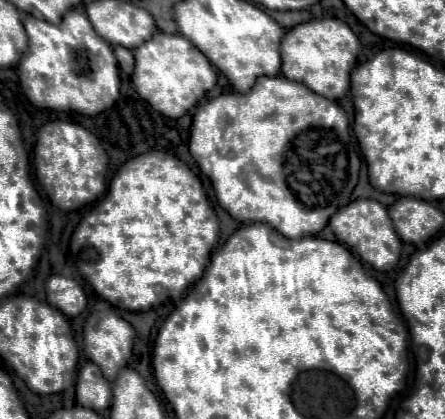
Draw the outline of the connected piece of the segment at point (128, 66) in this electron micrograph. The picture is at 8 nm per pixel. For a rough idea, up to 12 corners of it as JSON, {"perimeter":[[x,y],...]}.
{"perimeter":[[117,45],[117,55],[121,71],[133,73],[133,51]]}

